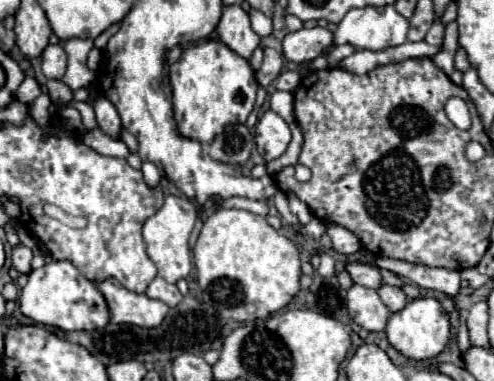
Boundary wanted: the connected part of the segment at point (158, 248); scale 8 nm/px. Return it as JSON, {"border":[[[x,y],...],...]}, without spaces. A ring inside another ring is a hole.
{"border":[[[167,196],[161,210],[143,224],[143,240],[147,244],[147,254],[157,266],[159,274],[171,284],[175,284],[181,278],[187,278],[191,272],[189,236],[193,232],[195,220],[197,220],[197,208],[189,198]]]}

